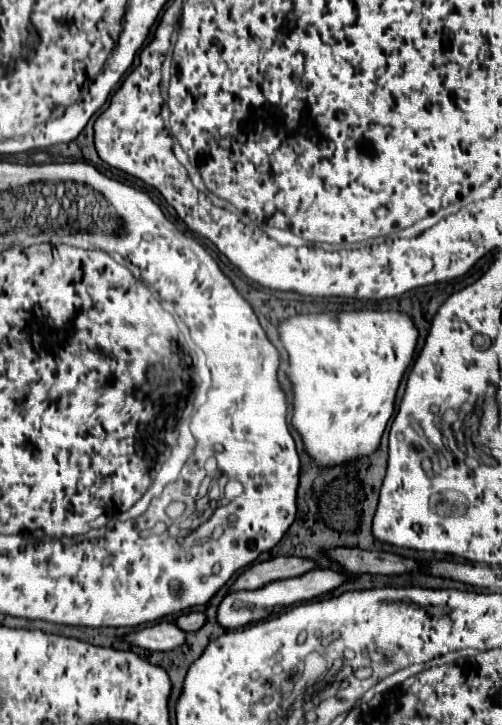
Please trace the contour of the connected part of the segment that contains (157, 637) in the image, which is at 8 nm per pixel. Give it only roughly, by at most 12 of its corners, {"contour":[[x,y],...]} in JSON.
{"contour":[[158,622],[126,636],[146,650],[174,650],[186,632]]}

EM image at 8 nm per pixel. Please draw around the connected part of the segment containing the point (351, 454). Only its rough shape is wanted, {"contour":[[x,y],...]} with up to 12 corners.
{"contour":[[402,312],[280,322],[320,468],[372,454],[418,330]]}

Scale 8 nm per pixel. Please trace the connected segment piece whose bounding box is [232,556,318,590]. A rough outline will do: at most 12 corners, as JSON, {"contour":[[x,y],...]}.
{"contour":[[276,556],[244,570],[232,590],[302,576],[312,558]]}

